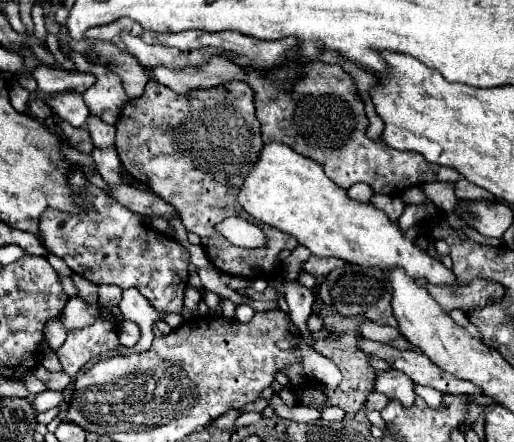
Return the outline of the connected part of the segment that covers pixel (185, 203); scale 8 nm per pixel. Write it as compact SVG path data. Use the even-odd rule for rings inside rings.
M150 80L146 84L144 94L128 100L126 106L122 108L118 122L116 122L114 146L118 150L124 170L138 182L146 184L154 194L168 200L180 214L186 230L196 232L202 238L204 252L208 254L214 268L230 276L240 276L248 280L254 280L254 278L272 280L280 272L282 264L276 260L276 256L284 248L292 250L296 246L296 238L268 224L262 224L262 222L258 224L236 202L236 194L242 188L244 178L248 176L250 168L258 162L260 150L264 148L264 142L260 138L260 122L256 120L256 114L254 114L254 96L252 96L252 90L244 82L232 82L214 90L196 90L196 92L176 94L168 90L164 84ZM228 216L240 216L258 224L266 236L266 248L248 250L248 248L232 246L220 232L216 232L216 224L220 224Z

